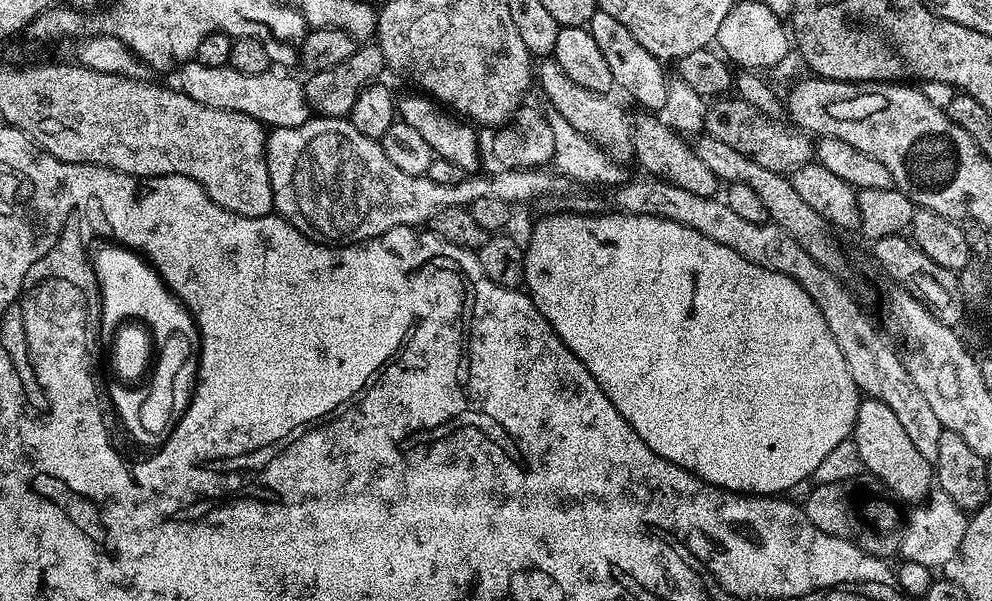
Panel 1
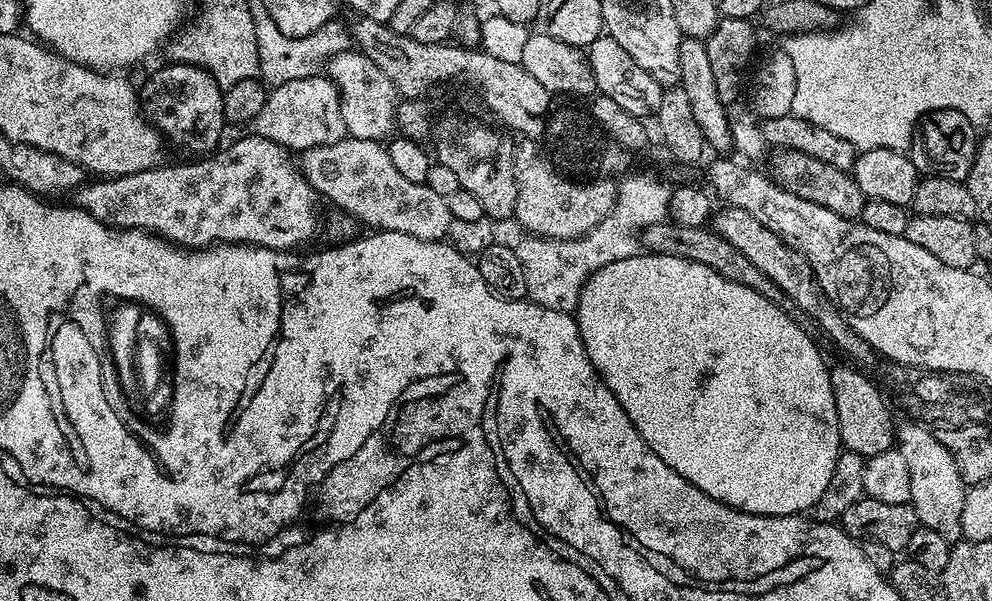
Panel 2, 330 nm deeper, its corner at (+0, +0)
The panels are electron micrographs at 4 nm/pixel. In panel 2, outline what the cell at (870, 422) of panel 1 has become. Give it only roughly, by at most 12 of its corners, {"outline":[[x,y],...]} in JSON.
{"outline":[[855,366],[831,369],[841,445],[865,458],[893,447],[884,396]]}

